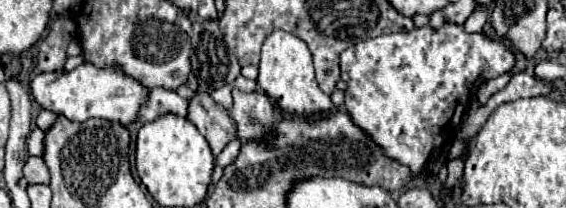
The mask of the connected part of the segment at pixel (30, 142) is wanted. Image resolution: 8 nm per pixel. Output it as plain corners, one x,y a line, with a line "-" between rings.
35,128
35,130
27,136
27,152
29,152
31,156
41,156
41,154
43,154
43,138
45,138
45,134
43,134
43,130
39,130
39,128

